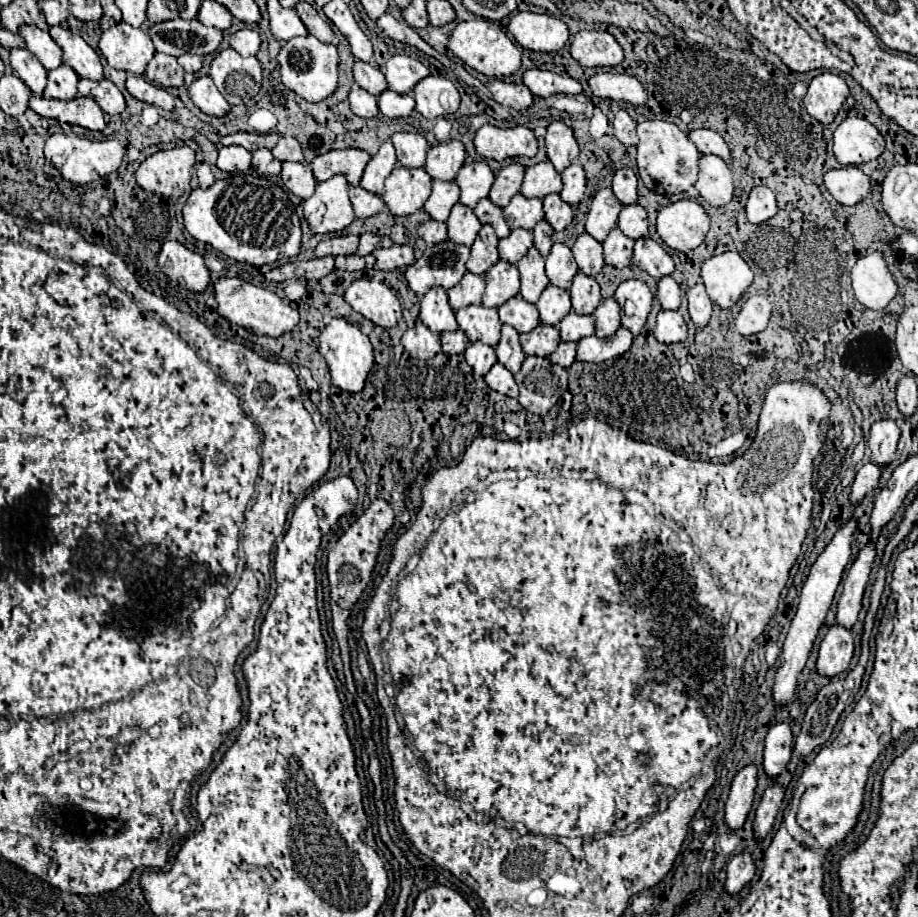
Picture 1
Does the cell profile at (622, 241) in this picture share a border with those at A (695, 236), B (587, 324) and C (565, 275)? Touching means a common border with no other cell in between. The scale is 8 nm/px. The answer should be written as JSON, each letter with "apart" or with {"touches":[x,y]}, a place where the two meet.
{"A":"apart","B":"apart","C":"apart"}

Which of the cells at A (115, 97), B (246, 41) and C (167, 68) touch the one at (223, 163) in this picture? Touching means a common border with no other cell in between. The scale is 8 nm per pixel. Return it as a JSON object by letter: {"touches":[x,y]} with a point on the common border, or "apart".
{"A":"apart","B":"apart","C":"apart"}

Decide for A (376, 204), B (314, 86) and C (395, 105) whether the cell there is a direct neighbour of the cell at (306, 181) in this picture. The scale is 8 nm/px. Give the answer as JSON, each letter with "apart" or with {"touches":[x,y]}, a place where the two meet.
{"A":"apart","B":"apart","C":"apart"}

